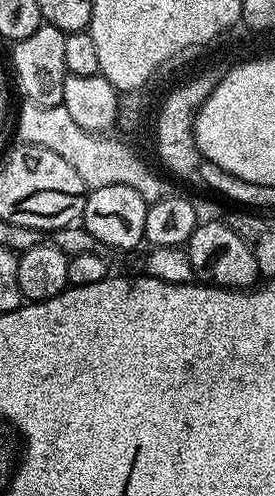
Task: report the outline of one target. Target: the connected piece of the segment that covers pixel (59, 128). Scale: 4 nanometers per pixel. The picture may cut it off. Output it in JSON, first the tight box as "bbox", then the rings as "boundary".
{"bbox":[17,102,165,205],"boundary":[[[24,102],[22,104],[23,108],[18,108],[17,117],[19,113],[19,140],[20,144],[29,146],[29,147],[44,147],[45,149],[53,149],[53,153],[57,153],[57,157],[65,157],[65,161],[69,161],[69,165],[73,165],[73,169],[77,169],[77,174],[80,175],[81,181],[85,181],[85,185],[88,189],[94,189],[97,187],[103,186],[111,186],[111,185],[127,185],[128,187],[135,189],[137,193],[144,198],[144,201],[147,202],[148,205],[156,203],[158,199],[163,198],[165,194],[165,188],[163,188],[163,179],[158,175],[157,172],[154,171],[153,168],[150,167],[149,164],[146,163],[145,160],[142,159],[141,156],[138,155],[137,152],[134,151],[131,147],[126,147],[124,140],[122,138],[116,137],[117,139],[107,139],[111,137],[104,137],[102,134],[86,131],[85,129],[81,129],[81,125],[77,125],[77,121],[73,121],[73,117],[69,117],[69,109],[65,109],[62,107],[38,107],[37,105],[33,105],[29,102]]]}

